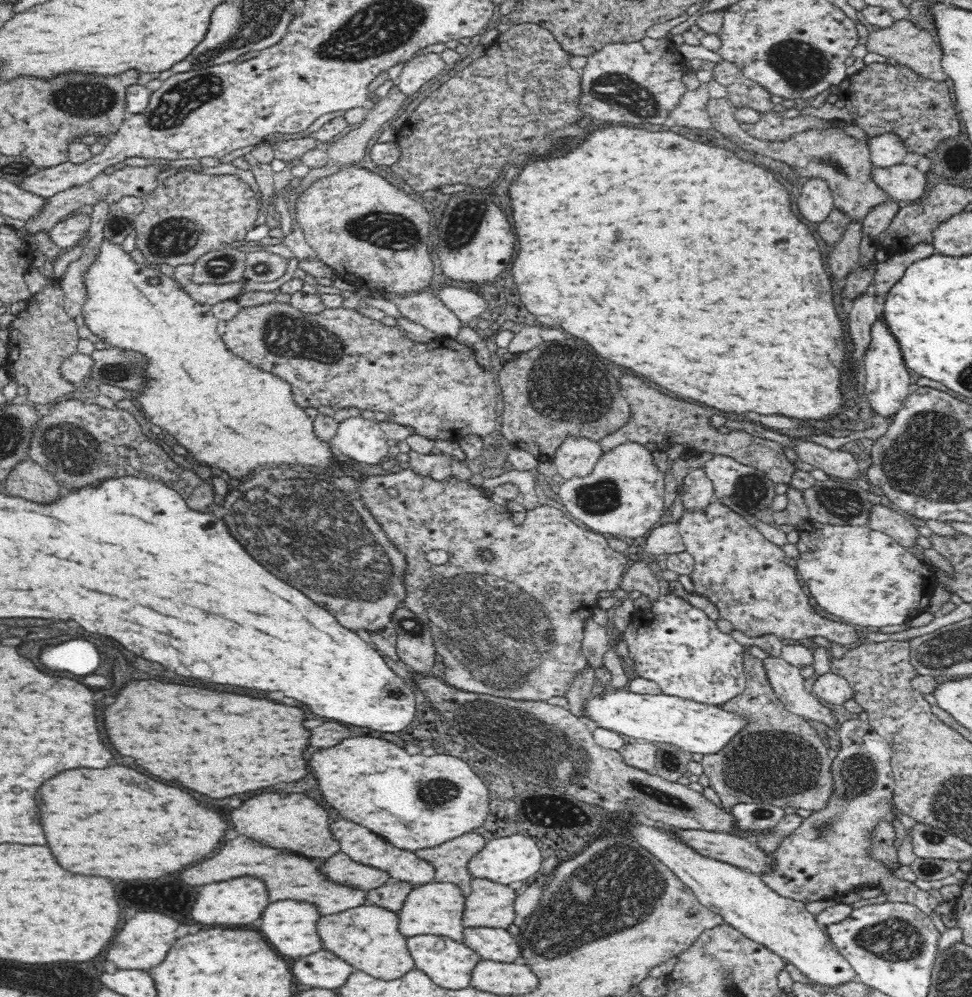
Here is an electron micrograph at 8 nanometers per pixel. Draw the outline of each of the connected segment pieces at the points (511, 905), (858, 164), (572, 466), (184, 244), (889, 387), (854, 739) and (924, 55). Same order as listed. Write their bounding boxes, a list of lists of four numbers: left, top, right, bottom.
[[462,878,517,929],[707,97,889,221],[552,434,602,480],[133,171,259,267],[861,315,910,419],[761,719,939,914],[865,19,946,81]]

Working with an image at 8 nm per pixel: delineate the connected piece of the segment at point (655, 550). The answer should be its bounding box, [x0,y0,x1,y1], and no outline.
[639,522,686,559]

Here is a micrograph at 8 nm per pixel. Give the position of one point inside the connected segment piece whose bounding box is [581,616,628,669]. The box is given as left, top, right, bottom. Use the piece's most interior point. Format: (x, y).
(596, 640)

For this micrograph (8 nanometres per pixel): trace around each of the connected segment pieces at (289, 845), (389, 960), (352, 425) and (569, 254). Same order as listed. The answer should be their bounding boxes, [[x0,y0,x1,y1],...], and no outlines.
[[230,794,340,858],[318,906,414,980],[330,416,393,464],[508,125,847,420]]

